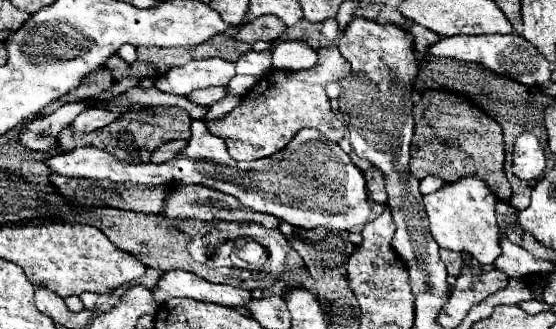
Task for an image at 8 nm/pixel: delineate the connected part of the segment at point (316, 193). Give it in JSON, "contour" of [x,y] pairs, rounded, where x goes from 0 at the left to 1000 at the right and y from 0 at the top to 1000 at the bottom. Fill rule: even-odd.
{"contour":[[[349,377],[338,444],[313,486],[291,505],[273,505],[273,492],[227,498],[194,462],[153,444],[126,465],[99,471],[86,486],[86,511],[126,541],[194,541],[205,553],[255,559],[266,571],[281,571],[288,559],[363,559],[417,590],[432,614],[460,626],[457,638],[478,638],[478,650],[547,699],[629,699],[658,681],[669,644],[651,523],[604,432],[583,432],[576,401],[561,389],[543,389],[522,426],[522,438],[493,474],[442,498],[414,480],[399,419],[378,407],[371,383]]]}

